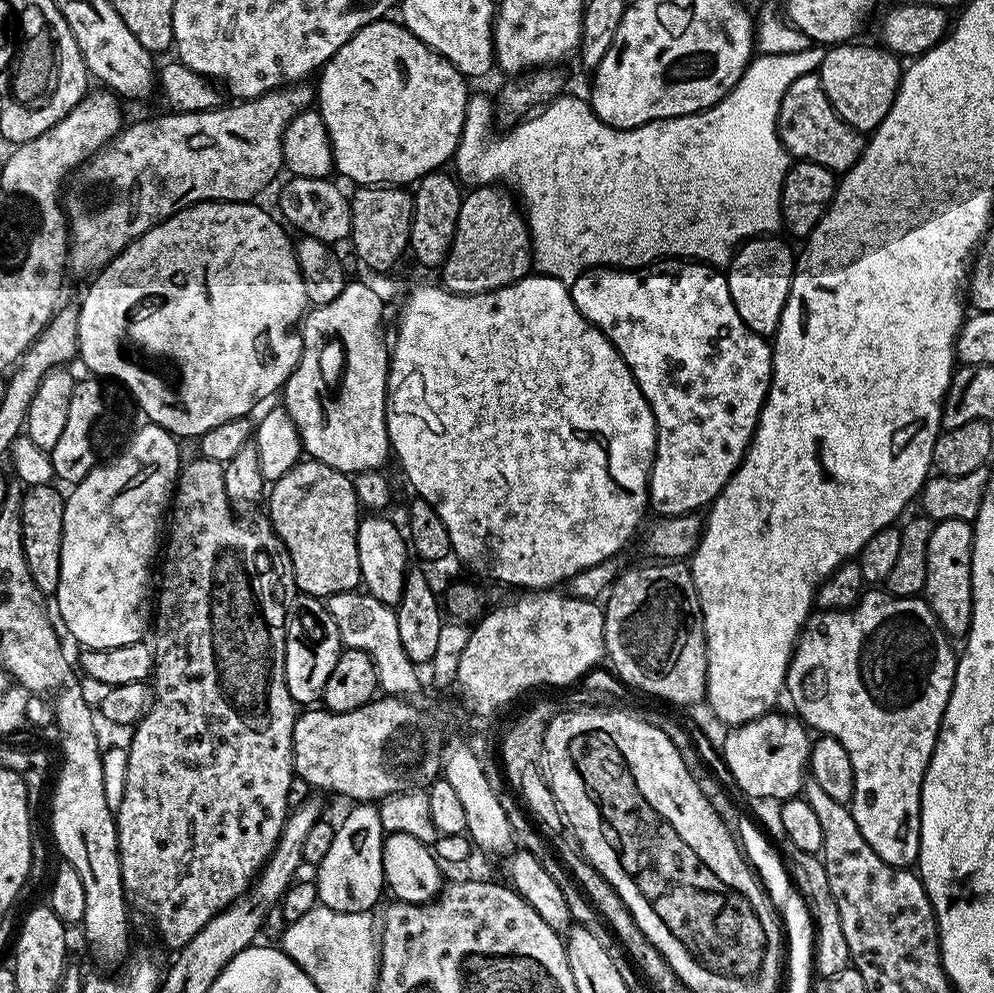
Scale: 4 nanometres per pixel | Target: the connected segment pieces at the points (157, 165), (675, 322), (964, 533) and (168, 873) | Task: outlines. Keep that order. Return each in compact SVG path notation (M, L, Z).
M292 82L282 88L276 88L272 92L267 92L265 96L260 96L257 100L242 100L232 102L232 105L221 106L212 109L211 112L173 112L169 111L168 116L156 116L153 120L140 120L137 124L129 123L121 131L120 135L115 136L105 148L90 159L81 164L76 169L74 175L67 181L66 195L63 197L63 211L66 213L66 223L70 233L70 243L68 245L68 263L67 267L76 272L92 272L104 267L109 260L124 248L127 248L133 240L138 239L142 234L146 234L155 224L162 220L168 220L175 212L181 212L184 208L190 208L194 204L205 202L248 202L275 178L284 168L284 159L282 158L282 134L286 134L286 126L299 112L309 111L314 104L314 88L308 85L308 82Z
M661 258L654 264L649 264L645 267L635 270L629 270L627 268L610 268L607 266L601 266L591 269L577 278L577 280L571 281L570 291L572 293L572 301L574 306L578 306L578 310L583 314L586 319L591 322L598 330L602 330L602 334L606 334L606 338L613 346L618 350L618 354L622 354L622 358L626 362L626 366L634 374L634 378L638 382L638 386L642 390L642 394L646 398L646 402L652 408L652 413L656 419L656 453L652 459L652 470L648 474L648 502L651 511L656 511L657 517L663 518L665 516L681 516L687 512L699 513L701 510L707 509L715 500L716 495L722 491L726 486L726 482L736 473L736 467L744 461L744 455L748 452L748 447L752 444L752 435L756 433L756 423L760 420L760 411L764 405L764 399L768 397L768 388L772 385L772 344L763 336L759 336L756 332L751 332L746 326L746 322L742 322L742 318L738 318L738 310L734 310L734 302L730 298L730 286L728 285L728 277L719 267L711 264L705 264L698 260L689 260L687 258Z
M937 520L932 525L930 546L926 546L926 586L922 596L934 610L938 622L949 637L967 637L972 621L972 530L973 525L966 520Z
M195 459L189 464L187 461L176 477L176 490L170 505L170 527L166 532L166 547L162 552L164 577L160 580L160 597L156 604L154 600L156 640L152 644L154 663L150 677L150 703L144 717L136 721L131 729L133 732L132 741L128 744L128 765L124 768L124 793L120 796L120 805L117 803L114 808L124 898L135 915L137 912L142 919L149 920L164 935L164 944L171 950L184 948L186 942L190 942L190 938L194 938L194 934L198 934L198 930L202 930L202 926L210 922L210 918L239 900L252 887L264 867L264 861L275 850L290 811L287 795L290 794L290 784L294 777L292 739L298 715L298 706L294 698L290 698L284 673L286 604L276 597L276 568L284 574L292 571L288 552L282 547L267 515L260 514L253 520L239 520L236 517L239 515L226 494L224 465L213 460Z

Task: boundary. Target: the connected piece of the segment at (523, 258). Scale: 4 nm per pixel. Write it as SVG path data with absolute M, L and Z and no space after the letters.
M476 186L469 192L460 207L452 248L442 265L443 287L463 296L516 284L534 268L532 235L513 193L500 186Z

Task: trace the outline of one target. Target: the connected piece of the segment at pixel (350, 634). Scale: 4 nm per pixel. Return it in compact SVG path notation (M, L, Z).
M343 592L332 595L326 600L331 617L338 625L341 643L352 649L360 649L370 654L375 662L380 688L387 695L401 698L414 698L420 690L420 676L417 665L410 662L399 641L399 631L395 609L378 602L367 592Z

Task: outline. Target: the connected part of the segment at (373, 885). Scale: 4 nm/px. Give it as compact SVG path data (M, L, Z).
M360 802L344 816L344 821L339 821L334 842L326 858L315 869L314 883L319 903L330 910L339 912L372 912L375 904L380 900L380 891L385 891L384 867L382 866L382 850L384 849L384 837L386 833L379 818L379 810L375 803Z

